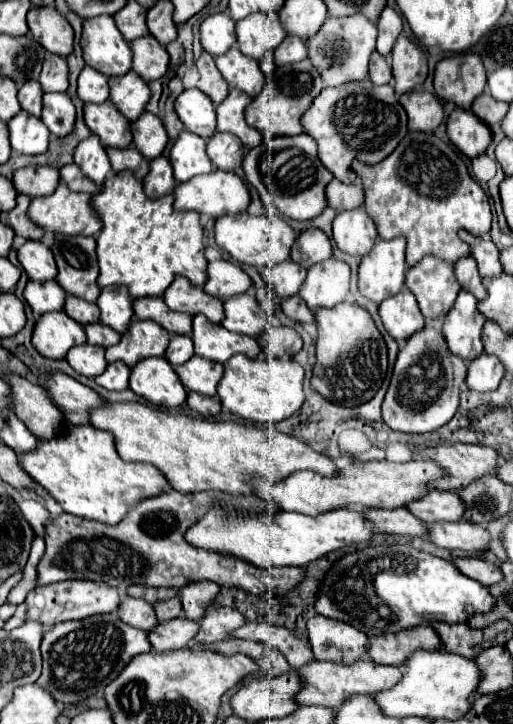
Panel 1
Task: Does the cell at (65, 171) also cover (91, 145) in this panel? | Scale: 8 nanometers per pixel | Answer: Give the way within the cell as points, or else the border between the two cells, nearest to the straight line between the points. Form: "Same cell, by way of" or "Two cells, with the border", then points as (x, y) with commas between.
Two cells, with the border (73, 163), (80, 167), (85, 177), (103, 185)

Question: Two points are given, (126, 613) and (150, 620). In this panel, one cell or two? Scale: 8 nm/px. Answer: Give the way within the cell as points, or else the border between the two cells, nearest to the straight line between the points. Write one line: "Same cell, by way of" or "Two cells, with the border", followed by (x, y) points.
Same cell, by way of (137, 619)

